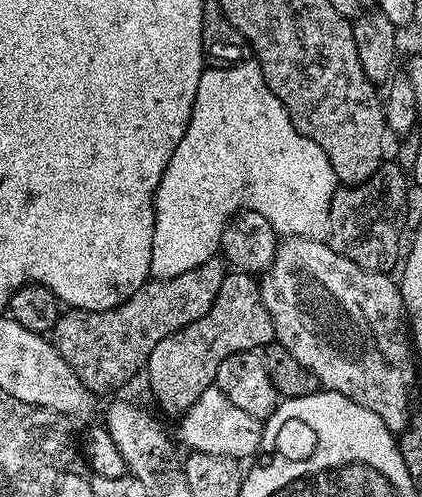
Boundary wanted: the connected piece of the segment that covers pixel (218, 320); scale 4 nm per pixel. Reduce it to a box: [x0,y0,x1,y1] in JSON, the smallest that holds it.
[145,271,274,417]

